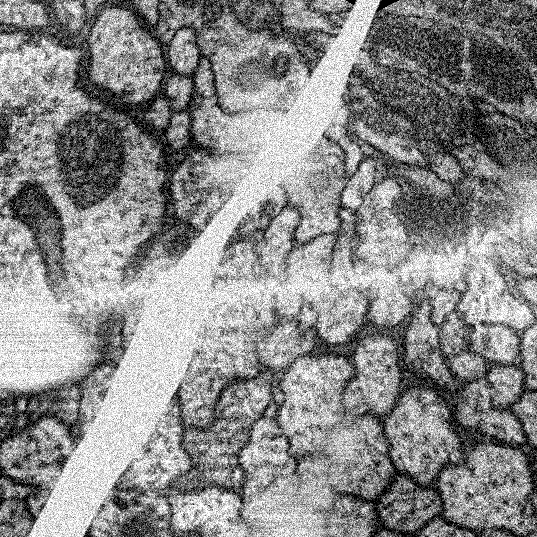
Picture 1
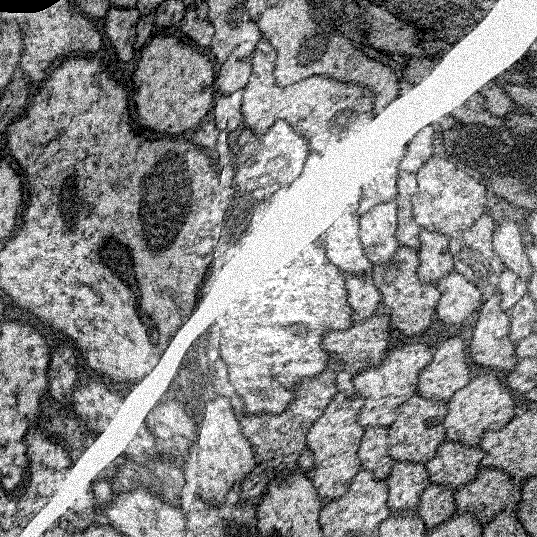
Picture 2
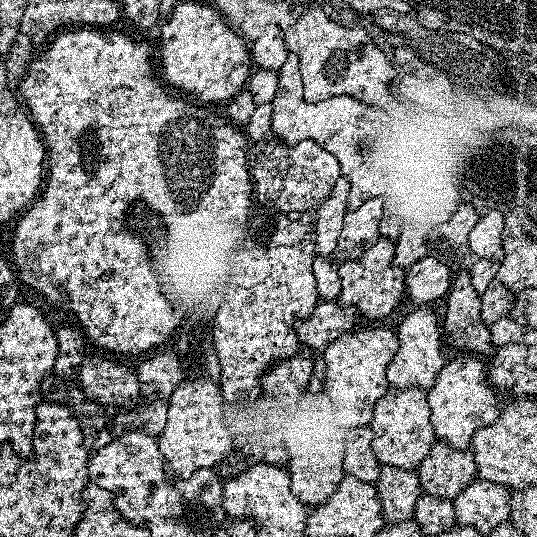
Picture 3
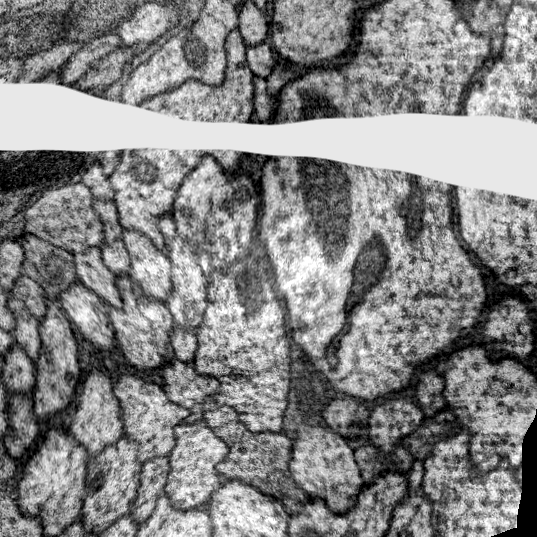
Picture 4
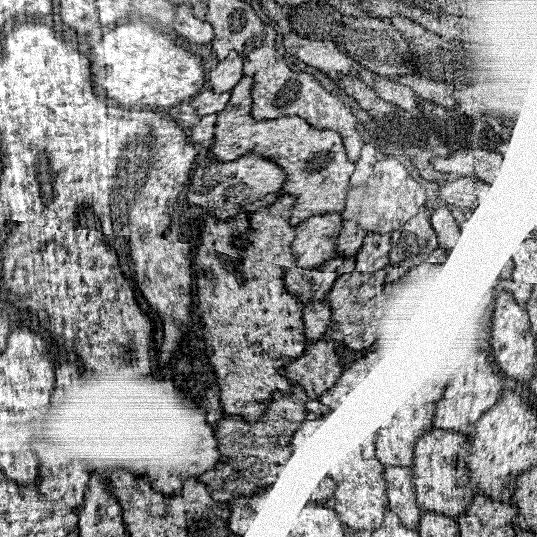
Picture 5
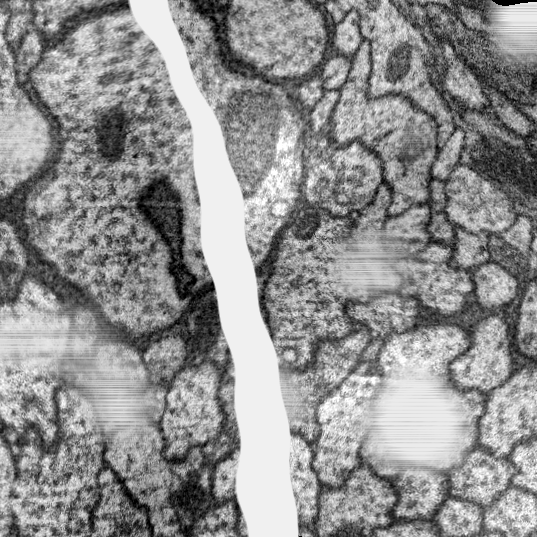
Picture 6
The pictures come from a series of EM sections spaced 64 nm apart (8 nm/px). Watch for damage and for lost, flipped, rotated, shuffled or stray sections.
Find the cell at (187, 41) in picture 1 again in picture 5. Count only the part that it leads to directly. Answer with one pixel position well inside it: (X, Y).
(227, 75)

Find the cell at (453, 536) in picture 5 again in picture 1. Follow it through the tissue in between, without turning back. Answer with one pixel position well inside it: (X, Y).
(351, 525)

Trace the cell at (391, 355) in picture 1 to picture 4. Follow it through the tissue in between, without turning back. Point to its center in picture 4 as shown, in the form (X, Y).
(96, 418)

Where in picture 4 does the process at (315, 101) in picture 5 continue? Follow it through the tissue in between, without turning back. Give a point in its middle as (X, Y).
(202, 51)

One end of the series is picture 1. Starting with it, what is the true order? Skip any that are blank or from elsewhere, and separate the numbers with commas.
1, 3, 6, 2, 4, 5

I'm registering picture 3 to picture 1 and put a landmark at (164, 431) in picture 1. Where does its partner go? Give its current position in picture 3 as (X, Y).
(206, 404)

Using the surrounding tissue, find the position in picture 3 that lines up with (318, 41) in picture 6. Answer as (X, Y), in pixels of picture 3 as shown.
(236, 67)

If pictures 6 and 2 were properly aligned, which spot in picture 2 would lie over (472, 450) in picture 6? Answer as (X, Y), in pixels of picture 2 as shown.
(443, 438)

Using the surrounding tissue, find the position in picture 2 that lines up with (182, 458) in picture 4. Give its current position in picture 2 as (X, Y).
(348, 443)

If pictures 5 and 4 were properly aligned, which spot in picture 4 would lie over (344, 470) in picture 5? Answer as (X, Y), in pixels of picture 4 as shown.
(206, 458)

